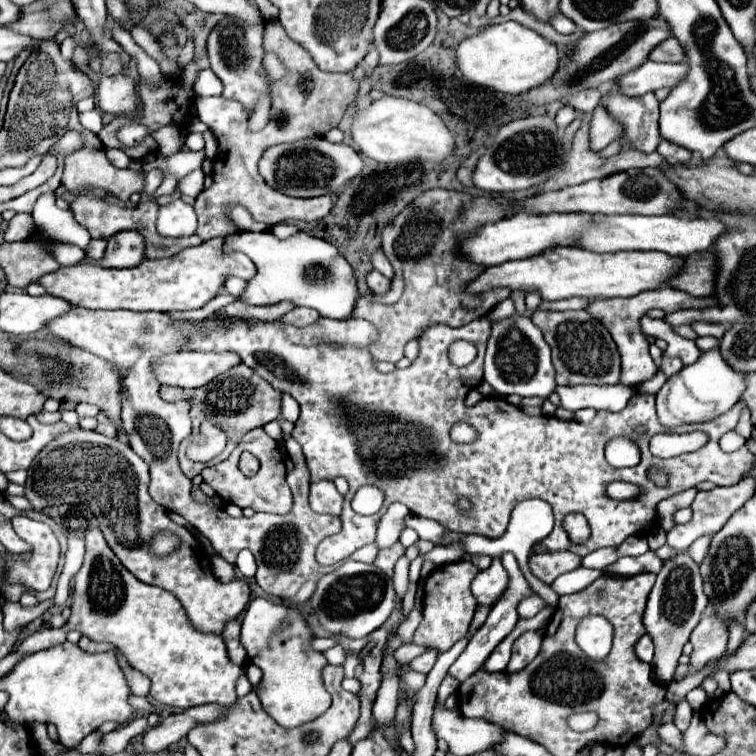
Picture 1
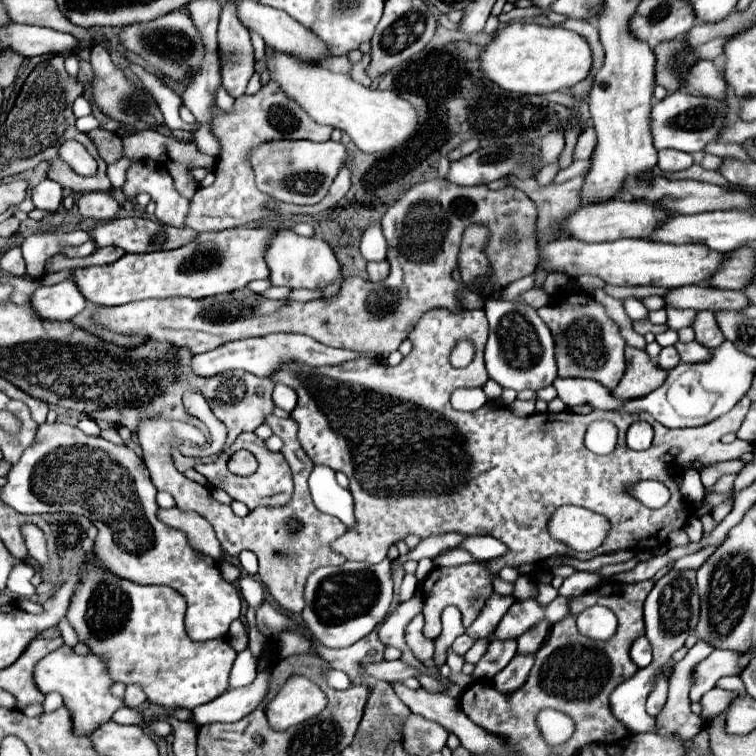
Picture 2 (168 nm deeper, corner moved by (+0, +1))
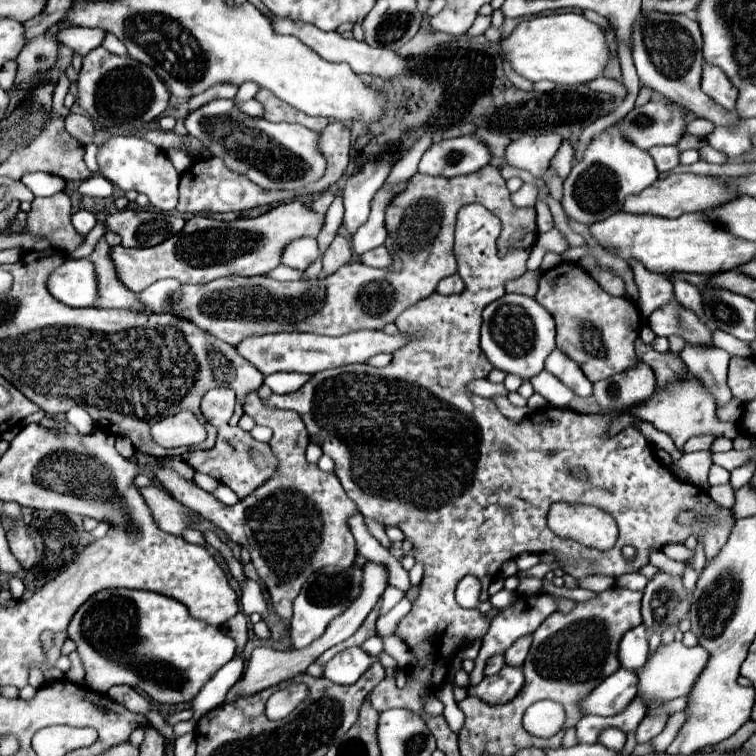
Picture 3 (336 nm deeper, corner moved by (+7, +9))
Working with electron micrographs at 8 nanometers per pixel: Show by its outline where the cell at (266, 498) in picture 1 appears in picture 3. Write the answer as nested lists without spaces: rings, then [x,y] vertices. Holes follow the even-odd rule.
[[[224,425],[218,429],[218,439],[216,445],[208,451],[190,451],[182,455],[182,461],[188,463],[194,471],[206,473],[210,477],[214,477],[216,481],[228,485],[240,499],[244,499],[246,495],[250,495],[258,485],[262,485],[264,481],[268,481],[276,469],[276,457],[272,455],[270,447],[264,443],[258,443],[252,439],[252,435],[248,431],[242,431],[240,427],[230,427]],[[264,447],[268,449],[268,453],[264,453]],[[252,455],[268,455],[268,469],[258,469],[252,461]],[[246,457],[246,463],[240,463]]]

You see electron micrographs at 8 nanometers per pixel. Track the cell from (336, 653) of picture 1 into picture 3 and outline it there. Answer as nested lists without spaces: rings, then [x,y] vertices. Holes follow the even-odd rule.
[[[246,579],[242,583],[242,595],[240,597],[241,607],[244,609],[246,615],[252,615],[254,611],[258,611],[262,615],[262,619],[266,619],[268,611],[266,611],[266,601],[262,597],[262,591],[260,591],[260,585],[252,579]]]

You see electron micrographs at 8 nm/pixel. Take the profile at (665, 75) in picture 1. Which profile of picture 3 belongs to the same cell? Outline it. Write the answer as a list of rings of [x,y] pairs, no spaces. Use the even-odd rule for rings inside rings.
[[[704,65],[702,73],[702,89],[706,95],[710,95],[720,107],[734,111],[736,109],[736,99],[738,99],[738,89],[730,83],[730,79],[712,65]]]

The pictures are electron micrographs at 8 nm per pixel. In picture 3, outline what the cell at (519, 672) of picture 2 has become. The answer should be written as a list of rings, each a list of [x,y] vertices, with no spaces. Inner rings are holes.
[[[504,665],[500,673],[492,677],[484,677],[478,685],[468,687],[468,695],[478,697],[480,701],[488,705],[502,705],[502,703],[512,701],[522,689],[522,685],[524,685],[522,669]]]

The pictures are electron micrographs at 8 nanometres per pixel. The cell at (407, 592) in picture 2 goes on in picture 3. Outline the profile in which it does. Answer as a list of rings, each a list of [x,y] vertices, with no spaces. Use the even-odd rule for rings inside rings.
[[[388,587],[386,591],[384,591],[384,595],[382,595],[382,607],[380,607],[380,615],[386,615],[400,599],[404,597],[404,593],[400,591],[400,589],[396,589],[396,587]]]

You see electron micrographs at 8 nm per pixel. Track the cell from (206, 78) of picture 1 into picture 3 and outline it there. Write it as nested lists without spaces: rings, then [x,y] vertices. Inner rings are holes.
[[[252,99],[252,101],[246,101],[246,103],[236,103],[244,113],[248,113],[248,115],[254,115],[254,117],[262,117],[264,115],[264,107],[256,101],[256,99]]]

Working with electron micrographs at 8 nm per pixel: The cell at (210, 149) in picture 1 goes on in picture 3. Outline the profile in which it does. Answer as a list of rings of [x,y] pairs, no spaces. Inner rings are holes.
[[[111,33],[105,35],[104,41],[102,42],[102,46],[110,53],[118,53],[118,55],[126,55],[127,53],[127,49],[124,43],[122,43],[120,39],[118,39]]]

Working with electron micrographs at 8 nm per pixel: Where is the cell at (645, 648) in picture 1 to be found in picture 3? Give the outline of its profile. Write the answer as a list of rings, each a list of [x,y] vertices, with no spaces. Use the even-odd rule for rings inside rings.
[[[638,625],[622,637],[618,649],[618,661],[620,667],[636,671],[640,669],[640,665],[644,665],[646,657],[648,657],[648,629],[644,625]]]

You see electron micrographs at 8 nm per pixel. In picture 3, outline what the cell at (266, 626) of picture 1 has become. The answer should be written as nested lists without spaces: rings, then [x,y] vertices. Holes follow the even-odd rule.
[[[294,683],[286,689],[272,693],[266,703],[266,717],[284,719],[288,713],[292,713],[292,709],[296,709],[300,701],[304,701],[304,695],[306,695],[306,685],[302,683]]]

